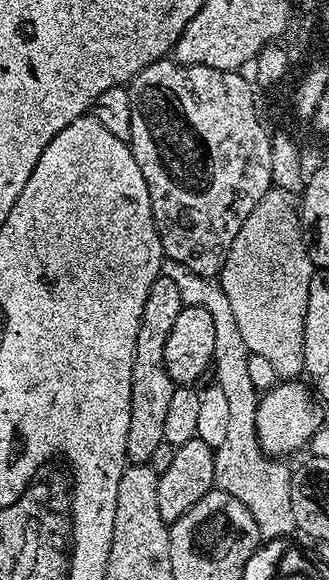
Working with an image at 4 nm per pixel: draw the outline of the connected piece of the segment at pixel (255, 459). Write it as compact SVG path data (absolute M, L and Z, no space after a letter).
M172 259L164 262L161 274L177 285L185 307L200 307L209 313L209 317L213 317L213 375L215 371L219 391L227 402L227 428L223 431L219 447L217 443L214 448L215 487L237 497L237 501L241 501L249 513L253 513L259 534L264 540L283 539L286 535L296 534L291 500L292 468L286 467L282 458L267 456L259 444L257 409L261 395L258 390L255 392L255 379L251 376L252 360L245 345L245 337L241 337L237 317L233 317L229 297L225 297L223 284L215 279L201 277Z

